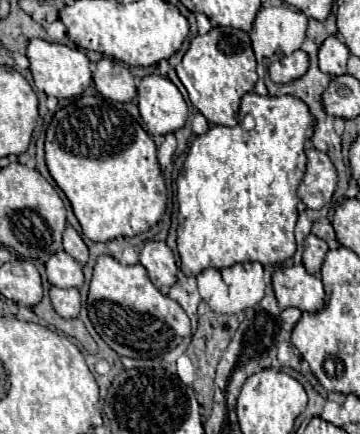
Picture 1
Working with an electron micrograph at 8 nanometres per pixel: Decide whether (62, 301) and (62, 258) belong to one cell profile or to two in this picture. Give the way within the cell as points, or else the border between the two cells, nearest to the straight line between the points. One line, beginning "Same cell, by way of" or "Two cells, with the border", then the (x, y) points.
Two cells, with the border (51, 285), (64, 289), (72, 287), (79, 289)

